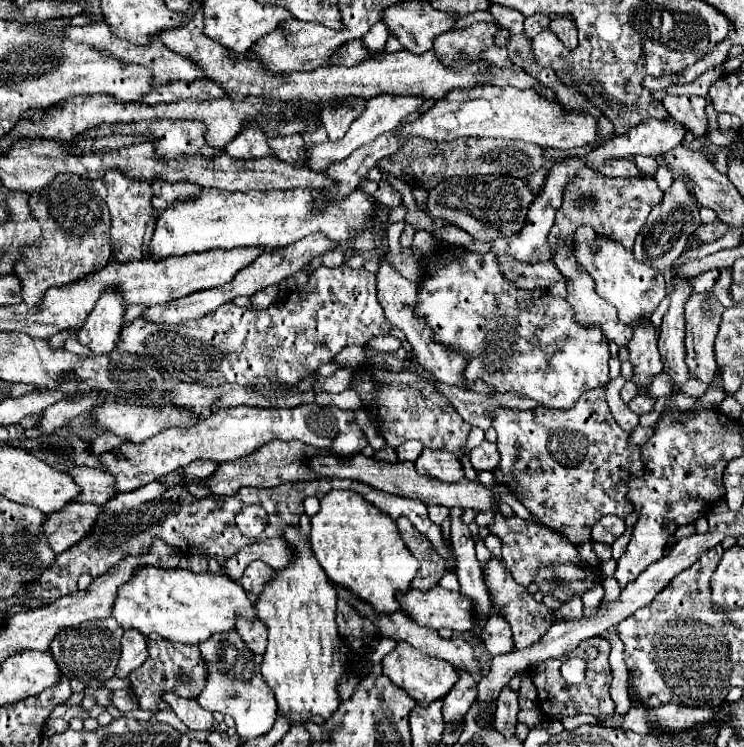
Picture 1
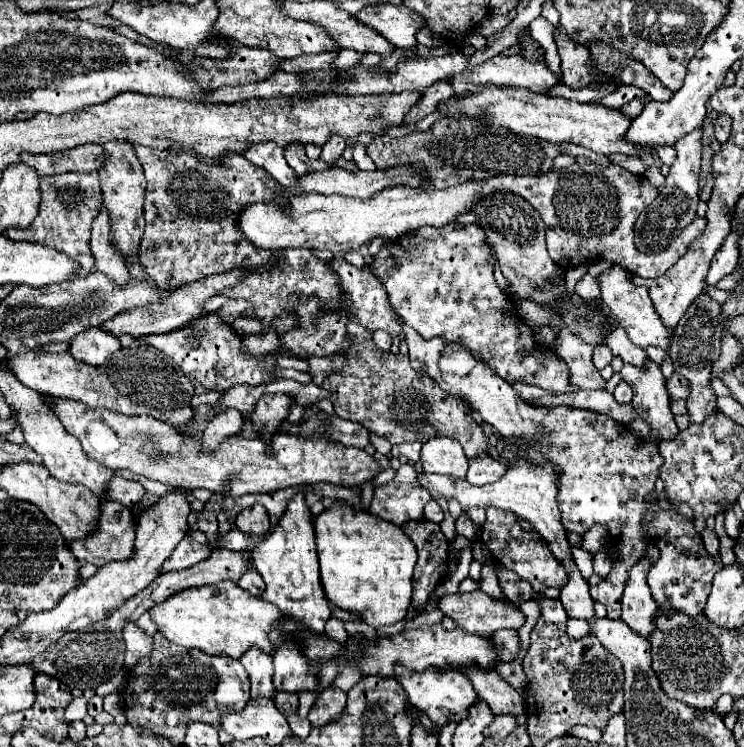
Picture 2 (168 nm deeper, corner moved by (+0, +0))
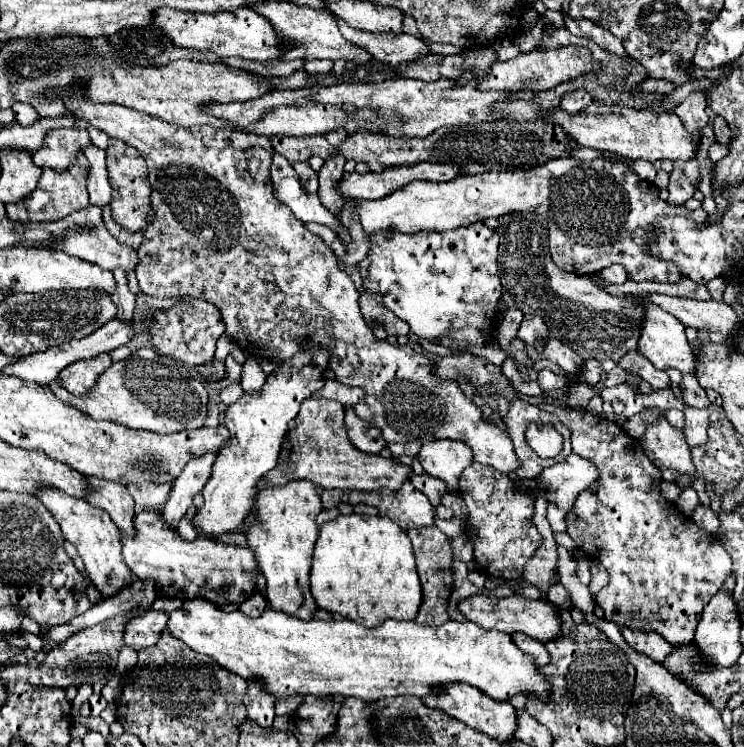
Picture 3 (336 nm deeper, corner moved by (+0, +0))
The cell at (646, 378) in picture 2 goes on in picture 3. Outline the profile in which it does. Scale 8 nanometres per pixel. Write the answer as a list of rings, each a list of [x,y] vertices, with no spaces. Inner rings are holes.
[[[665,418],[647,428],[641,446],[647,450],[647,458],[651,458],[651,462],[663,470],[663,480],[677,482],[683,474],[695,474],[683,432],[673,428]]]

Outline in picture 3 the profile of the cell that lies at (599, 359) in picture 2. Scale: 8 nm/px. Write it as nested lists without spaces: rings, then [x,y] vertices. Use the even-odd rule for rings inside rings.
[[[587,360],[583,366],[583,374],[585,374],[585,382],[587,384],[599,384],[599,374],[601,374],[601,364],[597,360]]]

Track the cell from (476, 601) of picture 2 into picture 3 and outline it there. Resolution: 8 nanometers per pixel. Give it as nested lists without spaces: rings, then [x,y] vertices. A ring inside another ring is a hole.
[[[511,594],[511,596],[505,596],[505,598],[495,598],[491,600],[489,596],[471,596],[471,598],[465,598],[459,602],[459,610],[461,614],[491,630],[499,630],[499,632],[507,632],[507,634],[513,634],[513,632],[523,632],[531,638],[537,638],[541,642],[549,642],[551,638],[559,638],[561,634],[561,622],[559,622],[559,614],[555,614],[555,610],[559,610],[557,606],[553,606],[549,600],[531,600],[531,598],[525,598],[521,594]]]

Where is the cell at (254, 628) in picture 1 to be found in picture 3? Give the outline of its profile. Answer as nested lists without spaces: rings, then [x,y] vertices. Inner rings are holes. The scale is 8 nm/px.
[[[249,682],[249,690],[243,696],[243,704],[247,706],[247,720],[253,720],[263,728],[271,728],[275,718],[275,712],[273,712],[275,698],[263,692],[259,682]]]

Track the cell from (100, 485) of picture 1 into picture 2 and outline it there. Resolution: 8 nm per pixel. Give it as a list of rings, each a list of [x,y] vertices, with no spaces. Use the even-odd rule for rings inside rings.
[[[115,476],[111,480],[111,486],[107,486],[107,500],[121,502],[123,506],[129,506],[129,508],[139,504],[143,498],[145,498],[143,486],[133,480],[125,480],[121,476]]]

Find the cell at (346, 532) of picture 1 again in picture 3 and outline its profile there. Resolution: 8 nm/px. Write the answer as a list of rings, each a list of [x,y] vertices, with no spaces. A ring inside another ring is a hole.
[[[337,516],[327,522],[315,544],[311,562],[311,594],[319,608],[341,614],[347,620],[365,620],[365,628],[381,626],[387,618],[393,620],[415,620],[421,606],[421,582],[415,570],[413,546],[409,536],[395,526],[389,518],[381,516]]]

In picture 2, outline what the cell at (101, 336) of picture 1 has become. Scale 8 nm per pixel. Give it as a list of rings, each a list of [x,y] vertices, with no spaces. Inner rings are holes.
[[[89,326],[87,330],[79,332],[71,340],[71,356],[79,362],[87,362],[91,366],[101,366],[113,352],[121,348],[119,338],[107,334],[101,326]]]

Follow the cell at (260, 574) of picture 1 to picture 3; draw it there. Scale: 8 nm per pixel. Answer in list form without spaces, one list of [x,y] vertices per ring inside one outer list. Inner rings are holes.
[[[253,592],[253,594],[239,606],[239,610],[241,610],[243,614],[249,614],[251,618],[257,618],[257,616],[263,614],[267,608],[269,608],[269,604],[267,604],[267,600],[265,600],[259,592]]]

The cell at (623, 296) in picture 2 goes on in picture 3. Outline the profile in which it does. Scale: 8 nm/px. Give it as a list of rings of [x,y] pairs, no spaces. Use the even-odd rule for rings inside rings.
[[[651,304],[645,306],[645,322],[643,322],[643,332],[637,348],[657,370],[667,370],[675,368],[681,374],[695,374],[695,358],[693,358],[693,348],[687,342],[685,336],[685,326],[673,316],[667,314],[665,310],[659,310],[659,306]]]

